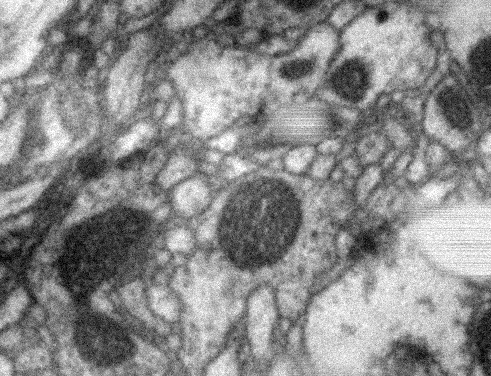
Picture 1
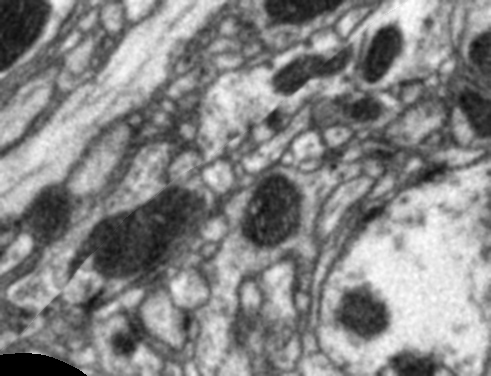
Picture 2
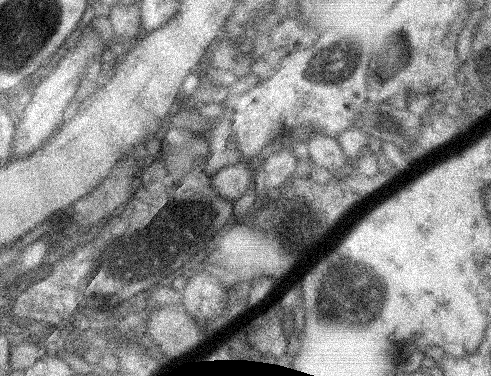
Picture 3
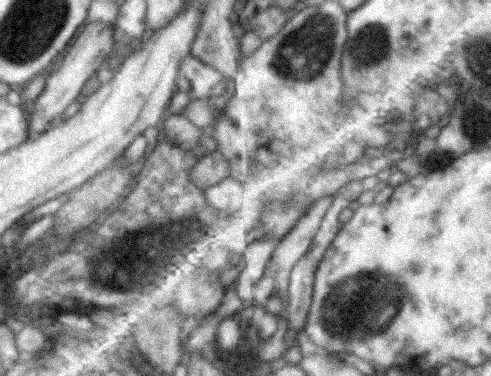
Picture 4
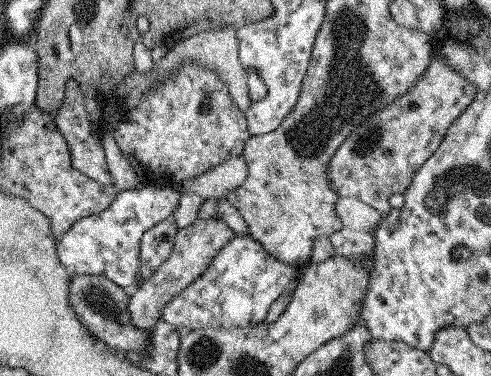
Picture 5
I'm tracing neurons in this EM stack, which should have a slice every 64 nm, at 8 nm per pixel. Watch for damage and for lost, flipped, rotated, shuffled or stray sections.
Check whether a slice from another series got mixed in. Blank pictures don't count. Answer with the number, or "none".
5

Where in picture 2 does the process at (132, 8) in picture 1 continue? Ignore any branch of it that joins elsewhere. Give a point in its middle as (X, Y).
(139, 4)

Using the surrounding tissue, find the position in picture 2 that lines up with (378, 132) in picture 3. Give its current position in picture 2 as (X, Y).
(370, 121)

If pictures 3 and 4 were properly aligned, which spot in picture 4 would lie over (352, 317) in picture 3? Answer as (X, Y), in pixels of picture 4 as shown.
(361, 321)

